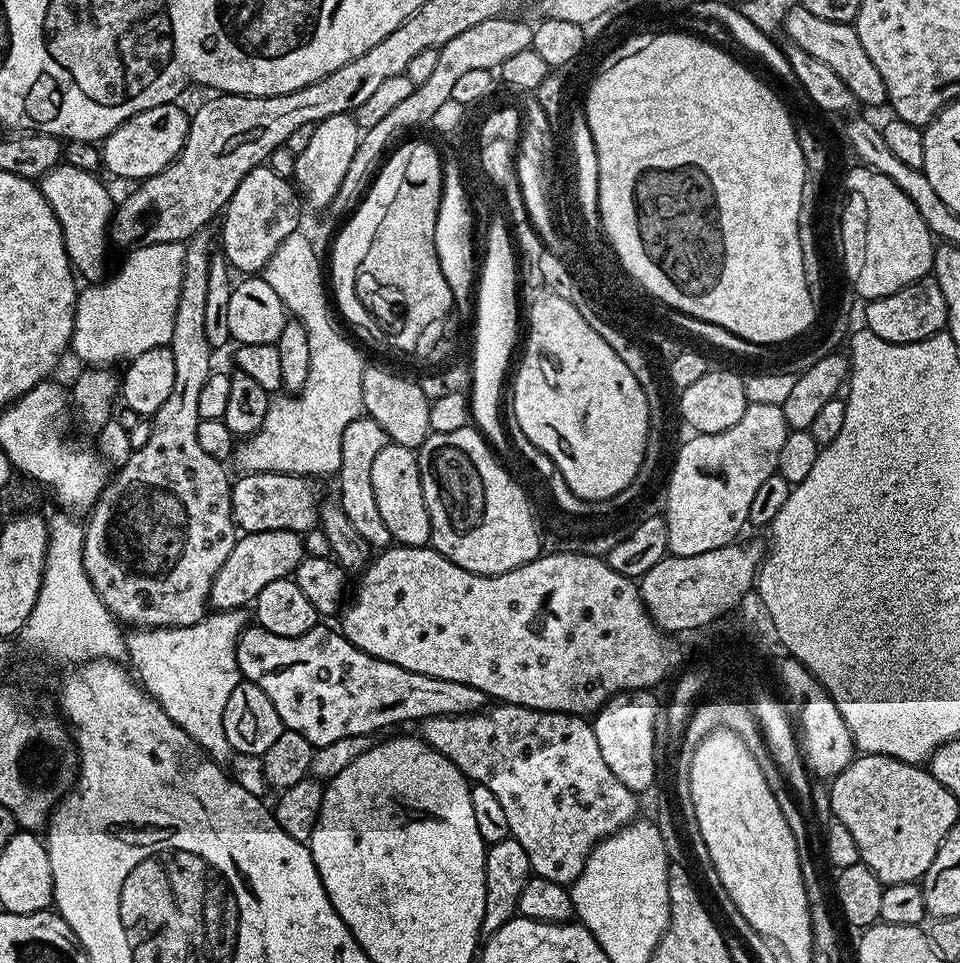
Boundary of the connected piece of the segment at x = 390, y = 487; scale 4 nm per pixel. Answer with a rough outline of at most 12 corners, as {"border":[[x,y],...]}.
{"border":[[388,443],[370,473],[397,545],[432,539],[416,452]]}

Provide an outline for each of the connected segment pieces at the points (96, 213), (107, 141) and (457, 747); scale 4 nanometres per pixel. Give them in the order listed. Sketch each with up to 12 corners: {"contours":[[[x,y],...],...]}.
{"contours":[[[61,162],[38,181],[68,260],[105,279],[114,211],[97,173]],[[176,102],[122,122],[103,167],[131,182],[161,172],[186,142]],[[503,702],[419,735],[570,886],[637,819],[592,725]]]}

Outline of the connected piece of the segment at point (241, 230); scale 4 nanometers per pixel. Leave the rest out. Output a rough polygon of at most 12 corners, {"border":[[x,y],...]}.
{"border":[[250,170],[222,213],[224,259],[263,273],[301,227],[291,179]]}

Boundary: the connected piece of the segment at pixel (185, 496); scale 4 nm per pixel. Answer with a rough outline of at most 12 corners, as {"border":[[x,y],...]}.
{"border":[[211,227],[184,244],[174,390],[104,485],[82,558],[121,625],[209,611],[238,539],[198,442]]}

